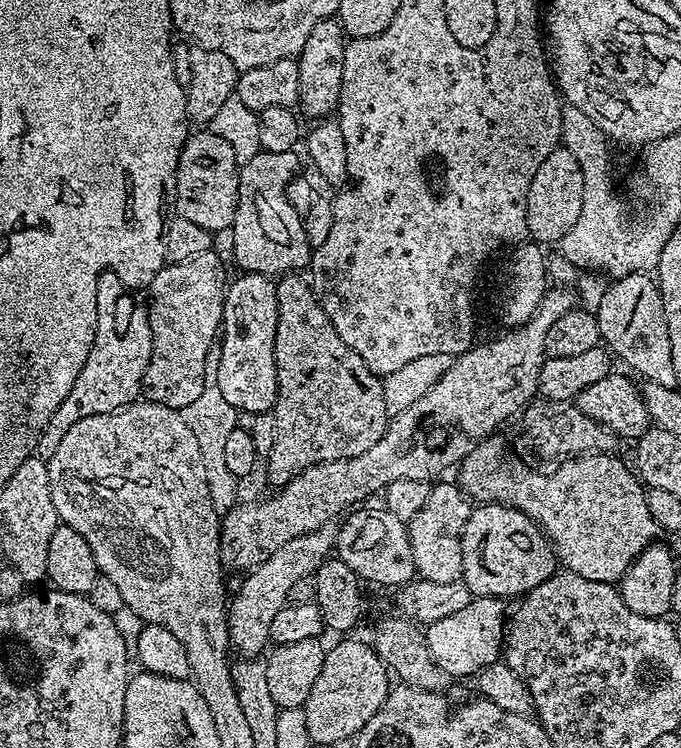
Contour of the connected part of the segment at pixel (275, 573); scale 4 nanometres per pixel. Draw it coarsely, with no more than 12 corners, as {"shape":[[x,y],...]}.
{"shape":[[328,526],[278,546],[226,608],[228,643],[269,647],[290,586],[333,555]]}

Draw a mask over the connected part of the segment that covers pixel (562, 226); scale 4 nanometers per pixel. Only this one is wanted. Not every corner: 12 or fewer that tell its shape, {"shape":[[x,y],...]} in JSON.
{"shape":[[567,146],[538,166],[528,236],[559,242],[582,207],[582,170]]}

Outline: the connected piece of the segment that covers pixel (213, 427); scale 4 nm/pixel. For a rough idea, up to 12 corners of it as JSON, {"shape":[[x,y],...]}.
{"shape":[[215,375],[179,409],[190,426],[216,513],[238,503],[226,442],[238,426]]}

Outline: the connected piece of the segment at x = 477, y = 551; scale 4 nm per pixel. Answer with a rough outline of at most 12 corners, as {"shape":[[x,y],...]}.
{"shape":[[477,503],[460,535],[473,597],[516,596],[558,571],[544,531]]}

